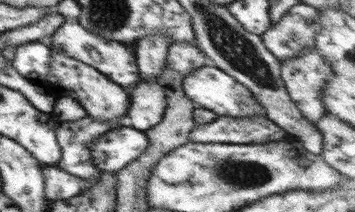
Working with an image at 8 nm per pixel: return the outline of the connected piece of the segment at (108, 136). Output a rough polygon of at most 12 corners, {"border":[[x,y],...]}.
{"border":[[127,124],[89,147],[99,174],[143,155],[145,132]]}

